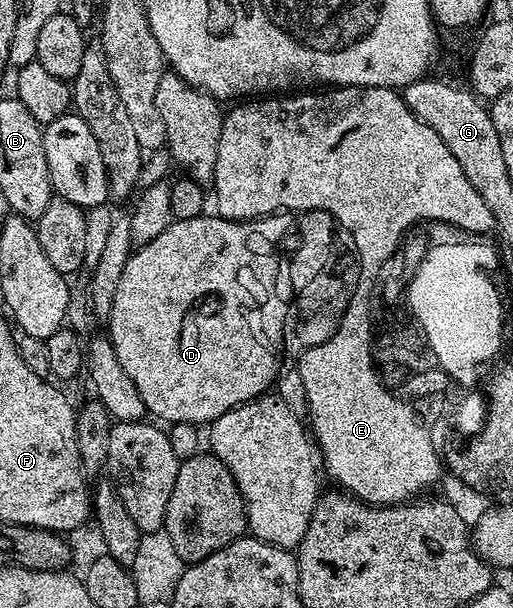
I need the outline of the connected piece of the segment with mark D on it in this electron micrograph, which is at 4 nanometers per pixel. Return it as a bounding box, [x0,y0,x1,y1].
[108,210,335,424]

